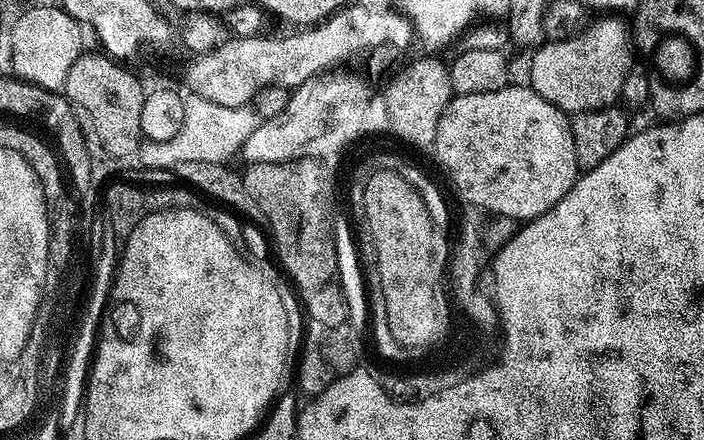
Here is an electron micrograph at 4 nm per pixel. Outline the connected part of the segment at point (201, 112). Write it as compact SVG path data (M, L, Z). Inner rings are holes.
M184 96L182 126L172 138L164 142L144 140L136 151L135 163L144 168L168 168L174 170L178 162L218 162L231 161L231 156L241 151L243 144L261 123L251 106L218 106L201 96Z

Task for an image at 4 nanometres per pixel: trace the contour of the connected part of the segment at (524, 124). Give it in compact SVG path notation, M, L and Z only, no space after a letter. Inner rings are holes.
M509 86L502 90L487 92L486 94L453 95L452 100L446 106L446 110L442 110L442 118L438 118L438 130L436 131L434 145L435 152L436 160L440 163L441 170L452 179L452 184L460 191L462 199L469 200L476 208L485 208L486 211L492 212L488 214L495 214L497 217L509 216L517 222L527 222L546 214L571 190L572 185L578 179L578 165L574 154L574 134L572 133L572 121L569 113L564 112L550 102L546 102L546 98L539 96L530 86L524 86L524 88Z

